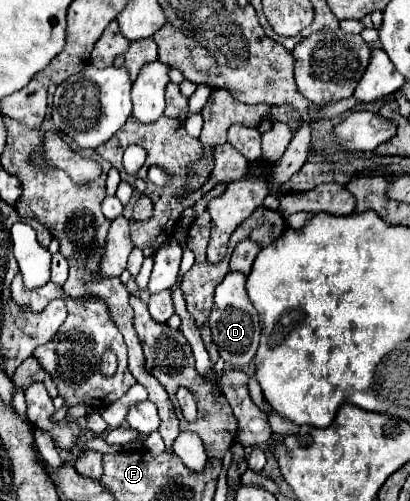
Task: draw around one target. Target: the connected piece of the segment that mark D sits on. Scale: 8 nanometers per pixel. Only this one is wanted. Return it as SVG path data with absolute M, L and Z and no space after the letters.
M229 272L223 282L215 288L215 308L209 314L209 328L213 344L219 350L219 356L225 360L225 364L233 370L241 370L249 366L255 358L257 346L259 346L259 314L255 306L251 304L247 290L245 290L245 276L241 272Z

